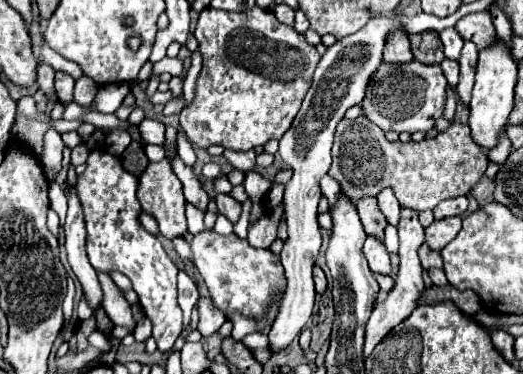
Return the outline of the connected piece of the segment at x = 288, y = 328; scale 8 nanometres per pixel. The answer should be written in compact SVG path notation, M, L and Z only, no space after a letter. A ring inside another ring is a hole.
M387 17L371 19L363 29L343 37L333 47L329 47L315 69L311 89L307 91L303 105L297 117L293 119L293 125L279 141L279 155L291 167L293 177L289 179L289 183L285 183L285 197L283 197L289 237L281 251L281 265L285 269L287 287L283 299L279 301L279 313L269 333L271 349L275 353L285 349L311 319L313 303L315 303L315 285L311 271L321 247L321 233L317 225L317 205L321 199L319 179L327 175L327 169L331 165L331 145L333 145L335 127L343 119L349 107L359 105L363 101L371 73L379 67L385 37L391 31L405 31L405 29L395 19L387 19Z

